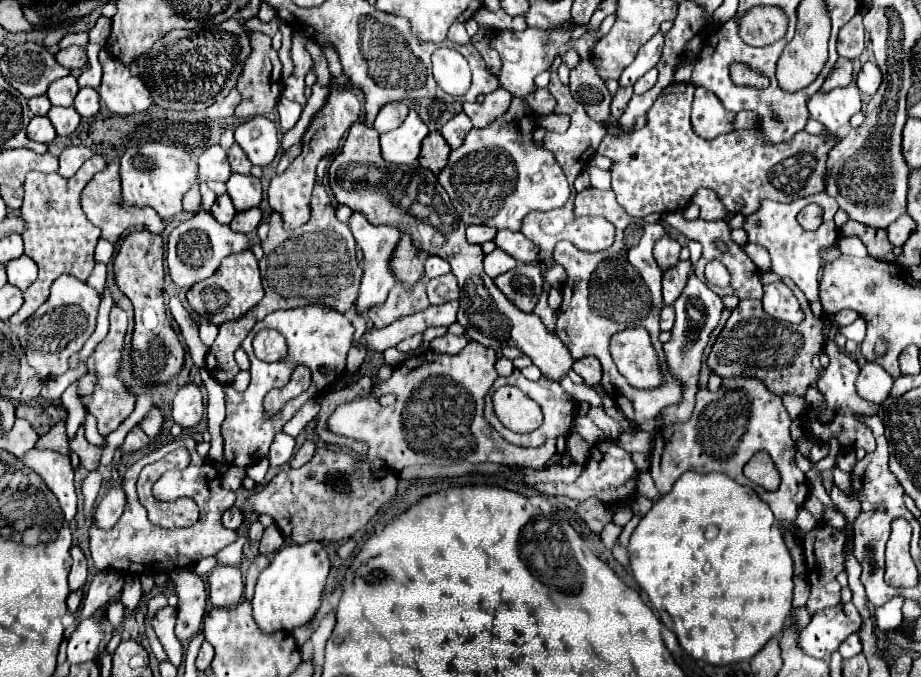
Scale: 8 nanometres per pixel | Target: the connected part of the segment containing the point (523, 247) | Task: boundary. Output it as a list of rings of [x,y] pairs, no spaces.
[[[499,231],[495,237],[495,243],[497,243],[497,247],[505,249],[511,257],[515,257],[517,261],[523,261],[523,263],[533,263],[539,257],[537,245],[533,241],[529,241],[519,231],[515,231],[515,233],[513,231]]]

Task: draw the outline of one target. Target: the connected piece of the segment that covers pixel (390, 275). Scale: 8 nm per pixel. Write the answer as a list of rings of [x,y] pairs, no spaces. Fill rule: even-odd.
[[[353,213],[351,219],[349,219],[349,227],[351,227],[351,233],[357,241],[357,245],[363,249],[363,265],[365,265],[365,273],[363,273],[363,279],[361,279],[361,287],[359,287],[359,297],[355,301],[355,309],[365,313],[367,309],[371,309],[373,305],[379,305],[387,299],[387,293],[389,289],[395,285],[395,273],[391,269],[391,257],[393,257],[393,251],[399,243],[399,237],[401,237],[401,231],[399,229],[393,229],[393,227],[377,227],[377,225],[371,225],[361,213]]]

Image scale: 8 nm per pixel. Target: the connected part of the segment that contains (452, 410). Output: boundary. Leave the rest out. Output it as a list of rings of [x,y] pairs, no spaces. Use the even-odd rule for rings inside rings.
[[[473,339],[459,355],[425,351],[425,355],[397,365],[389,379],[377,377],[367,397],[339,405],[327,419],[327,429],[335,435],[367,443],[365,461],[383,459],[395,471],[409,465],[453,465],[461,461],[489,461],[525,469],[545,469],[559,463],[566,450],[566,437],[549,439],[537,449],[523,449],[507,443],[483,419],[483,397],[497,379],[493,369],[495,361],[497,353]],[[387,393],[397,395],[391,407],[379,403],[379,397]]]

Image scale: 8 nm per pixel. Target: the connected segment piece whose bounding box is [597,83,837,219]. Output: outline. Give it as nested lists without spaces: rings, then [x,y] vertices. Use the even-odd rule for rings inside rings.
[[[671,83],[653,103],[653,107],[645,113],[647,123],[643,129],[637,129],[625,137],[609,137],[605,135],[597,153],[605,155],[613,161],[611,167],[611,189],[617,195],[619,205],[631,215],[643,219],[649,213],[665,213],[665,211],[677,211],[687,207],[691,197],[699,187],[713,189],[719,199],[727,205],[729,213],[741,213],[741,215],[751,215],[761,207],[761,201],[777,201],[777,203],[791,203],[797,197],[807,197],[823,191],[825,187],[825,157],[829,149],[837,143],[833,135],[823,133],[823,135],[809,135],[807,131],[799,131],[793,135],[789,141],[783,143],[767,143],[761,137],[759,129],[749,129],[749,131],[733,131],[727,135],[721,135],[719,139],[707,141],[695,135],[691,129],[689,113],[691,113],[691,101],[693,101],[693,83]],[[787,161],[789,165],[777,167],[779,163]]]

